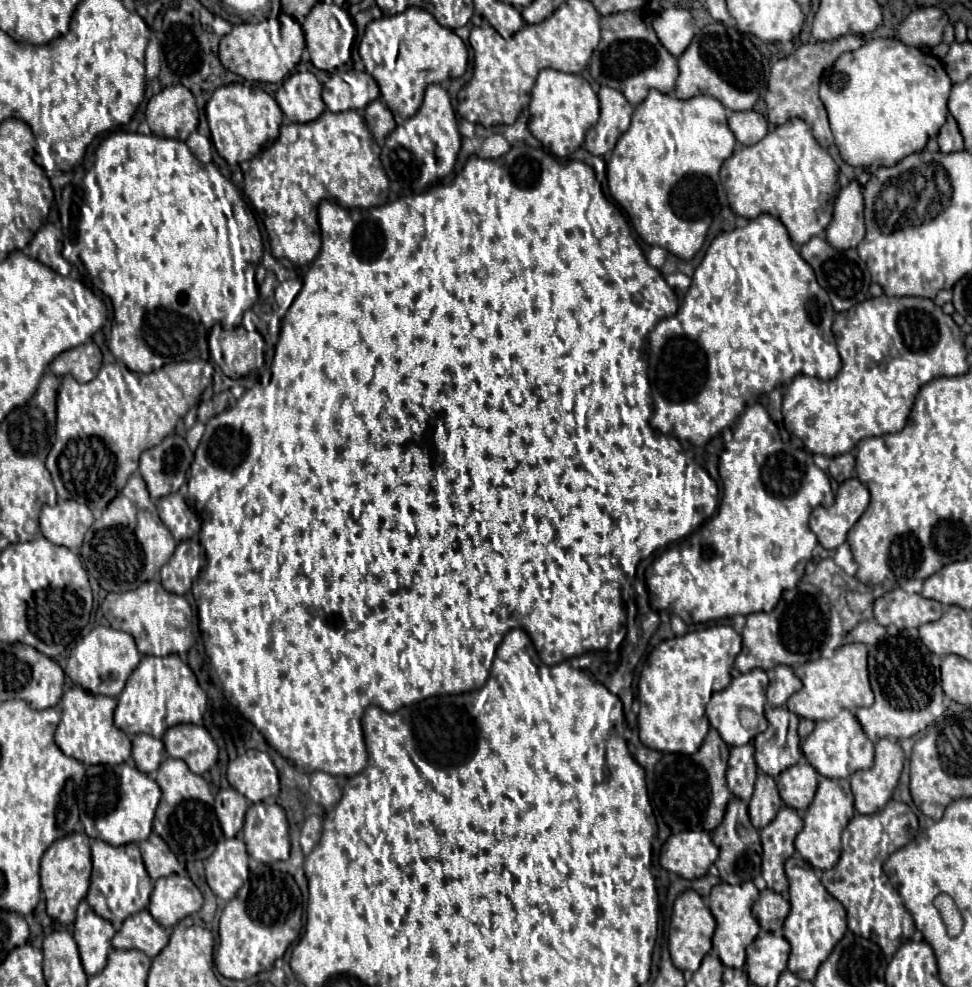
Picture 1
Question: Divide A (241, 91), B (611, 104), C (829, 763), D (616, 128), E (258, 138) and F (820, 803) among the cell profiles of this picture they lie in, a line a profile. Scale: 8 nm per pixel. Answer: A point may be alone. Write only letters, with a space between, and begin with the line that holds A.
A E
B D
C
F

